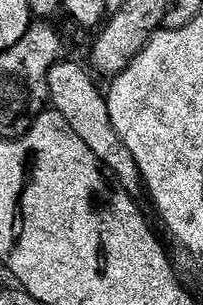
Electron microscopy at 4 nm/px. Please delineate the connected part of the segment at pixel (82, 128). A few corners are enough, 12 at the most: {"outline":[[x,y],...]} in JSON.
{"outline":[[78,61],[48,75],[50,105],[131,195],[144,186],[106,93]]}

